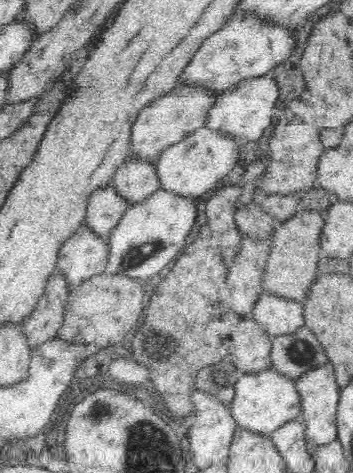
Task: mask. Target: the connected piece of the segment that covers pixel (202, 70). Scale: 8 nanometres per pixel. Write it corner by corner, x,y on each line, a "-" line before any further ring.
254,16
253,22
231,22
227,28
207,38
196,50
191,62
183,68
181,82
177,86
220,94
247,79
271,74
281,64
281,60
285,62
291,56
295,42
295,32
283,30
282,26
274,24
262,24

